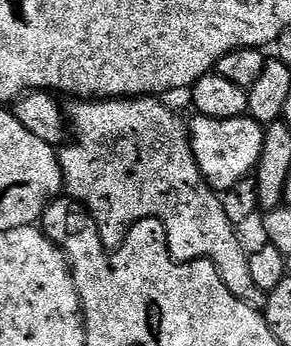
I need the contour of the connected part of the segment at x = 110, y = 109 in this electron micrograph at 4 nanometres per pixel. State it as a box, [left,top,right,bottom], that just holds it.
[59,96,268,303]

